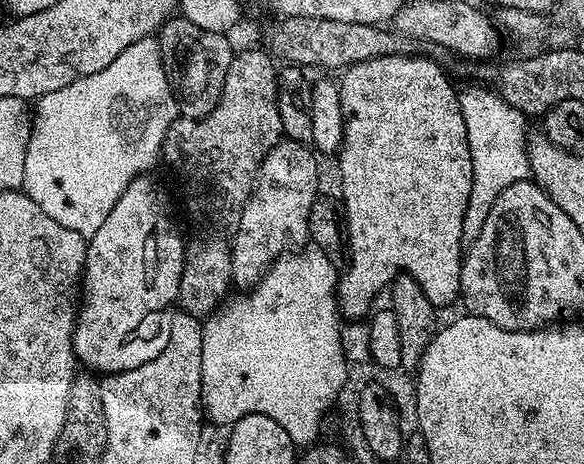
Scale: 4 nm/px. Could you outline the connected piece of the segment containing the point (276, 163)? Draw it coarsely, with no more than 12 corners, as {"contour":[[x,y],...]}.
{"contour":[[282,138],[231,240],[248,288],[309,237],[318,156]]}

